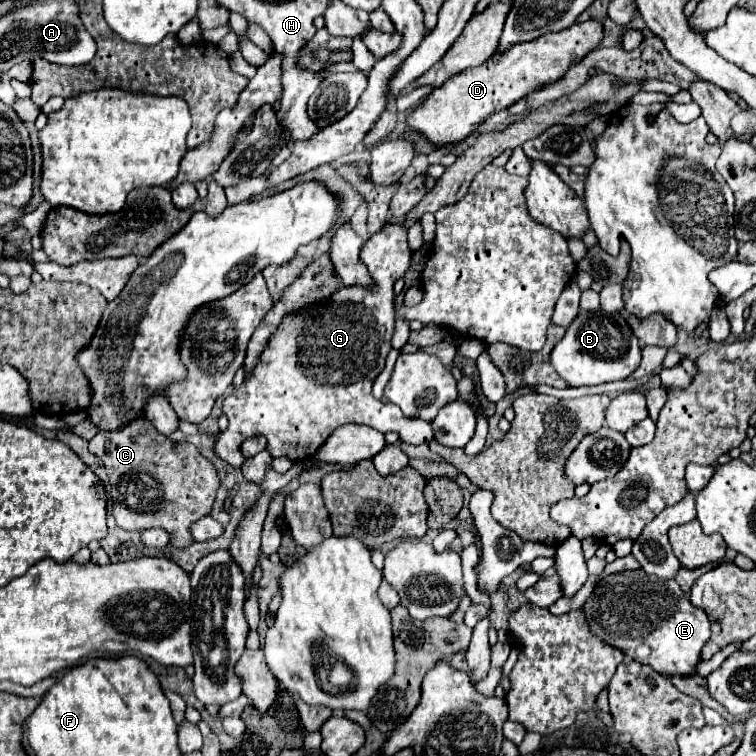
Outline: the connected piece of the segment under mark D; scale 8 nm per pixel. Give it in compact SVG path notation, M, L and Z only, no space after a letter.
M599 21L575 23L559 33L545 33L535 41L525 41L523 45L513 45L499 57L489 57L483 65L475 69L465 69L455 77L449 77L443 87L431 91L431 95L409 113L407 123L423 133L431 143L457 143L467 135L475 133L479 125L493 113L507 109L541 85L559 81L575 59L593 51L603 37L603 27Z

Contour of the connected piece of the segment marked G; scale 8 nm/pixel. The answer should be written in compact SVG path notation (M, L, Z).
M385 223L361 249L361 261L367 265L371 277L375 279L375 289L365 287L343 287L339 293L303 309L301 313L289 315L279 331L271 337L267 349L261 355L259 365L253 375L243 381L243 385L235 387L229 397L223 401L223 413L229 417L229 427L221 431L219 441L215 445L217 455L233 467L241 467L245 461L241 453L241 443L255 435L265 435L269 445L267 451L273 457L289 457L291 461L309 459L327 437L341 425L359 423L369 425L381 433L397 431L401 441L411 445L421 445L433 441L431 423L423 419L407 419L401 409L393 403L385 403L373 397L371 385L375 377L383 371L387 353L391 351L391 335L395 329L395 293L393 283L405 275L411 265L413 251L407 243L407 229L401 223Z

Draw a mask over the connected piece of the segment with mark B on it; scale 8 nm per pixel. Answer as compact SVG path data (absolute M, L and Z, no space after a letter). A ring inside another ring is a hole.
M603 309L581 311L551 353L551 363L555 371L571 387L601 385L607 381L627 379L639 367L639 361L641 347L627 321L619 313L607 313Z

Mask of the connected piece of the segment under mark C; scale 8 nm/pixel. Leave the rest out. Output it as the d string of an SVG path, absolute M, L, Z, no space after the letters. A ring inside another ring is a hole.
M139 417L139 421L133 421L125 429L97 433L89 441L89 451L105 463L111 483L113 517L119 527L127 531L163 527L171 535L173 547L185 549L193 543L191 525L211 513L221 485L217 469L195 445L187 441L175 443L171 437L155 433L155 427L145 417Z

